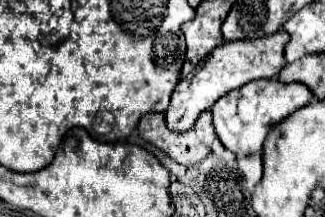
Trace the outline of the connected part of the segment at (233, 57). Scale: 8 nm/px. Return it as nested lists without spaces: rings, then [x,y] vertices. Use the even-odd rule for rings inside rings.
[[[280,29],[278,33],[272,33],[270,37],[262,39],[250,39],[250,41],[226,41],[220,47],[216,47],[202,63],[202,69],[198,69],[190,79],[178,81],[170,105],[164,113],[168,129],[174,133],[182,133],[194,127],[198,115],[204,109],[210,109],[216,99],[226,95],[232,89],[242,87],[248,81],[254,79],[274,79],[278,77],[278,71],[284,65],[284,47],[288,43],[290,35]]]

